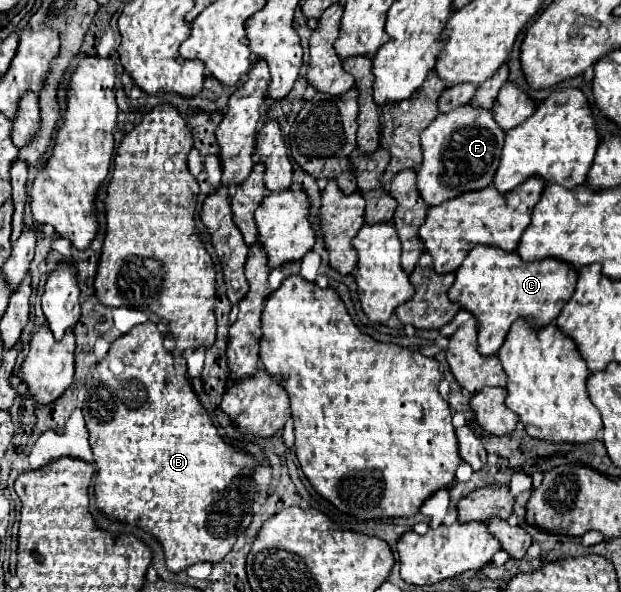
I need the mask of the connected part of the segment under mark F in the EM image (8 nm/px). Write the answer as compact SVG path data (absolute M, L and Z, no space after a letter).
M468 104L452 110L450 114L438 114L420 134L420 146L424 160L416 172L416 182L426 206L432 208L450 198L456 198L458 194L482 190L492 184L494 170L498 168L498 158L504 146L504 130L498 130L490 110Z

